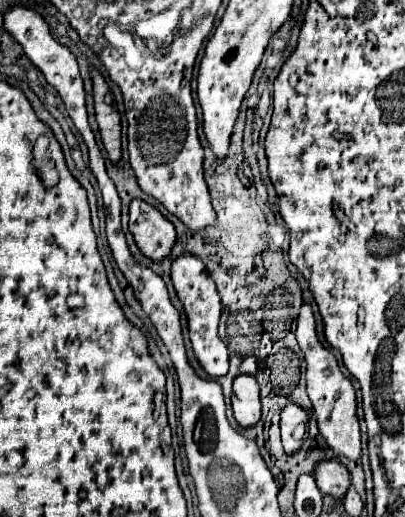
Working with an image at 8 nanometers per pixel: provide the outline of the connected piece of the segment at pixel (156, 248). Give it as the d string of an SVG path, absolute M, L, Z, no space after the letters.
M132 199L130 203L130 231L140 251L154 261L162 261L176 241L174 225L142 199Z

